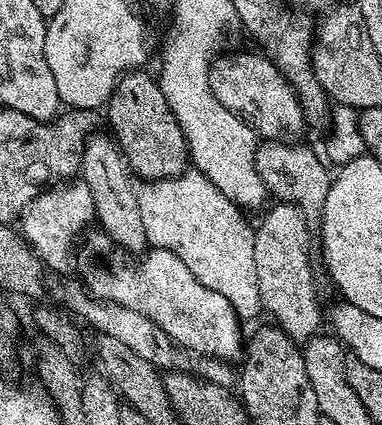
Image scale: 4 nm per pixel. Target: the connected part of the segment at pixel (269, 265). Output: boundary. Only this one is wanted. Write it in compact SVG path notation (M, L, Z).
M283 202L273 208L255 225L254 271L258 274L260 306L269 312L276 327L288 337L303 342L317 335L320 328L320 302L316 298L316 276L312 273L312 256L308 253L309 221L299 207Z

